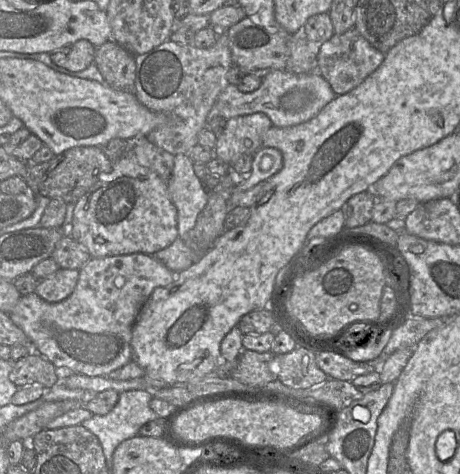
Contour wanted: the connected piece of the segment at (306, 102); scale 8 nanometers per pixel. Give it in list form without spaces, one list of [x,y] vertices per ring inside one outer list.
[[[275,70],[263,77],[260,87],[251,93],[243,93],[236,85],[228,83],[207,116],[207,126],[216,117],[229,120],[238,116],[264,113],[273,126],[291,127],[314,118],[335,97],[330,84],[318,72],[294,74],[286,70]]]

